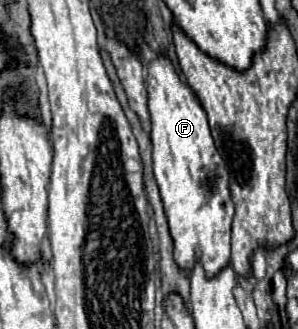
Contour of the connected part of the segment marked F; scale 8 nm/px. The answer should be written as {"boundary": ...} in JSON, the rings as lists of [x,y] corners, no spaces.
{"boundary":[[[166,56],[148,62],[148,110],[152,118],[154,178],[174,240],[174,260],[186,274],[200,262],[208,274],[206,278],[214,278],[230,264],[230,224],[234,216],[228,190],[230,176],[210,136],[206,112]]]}

